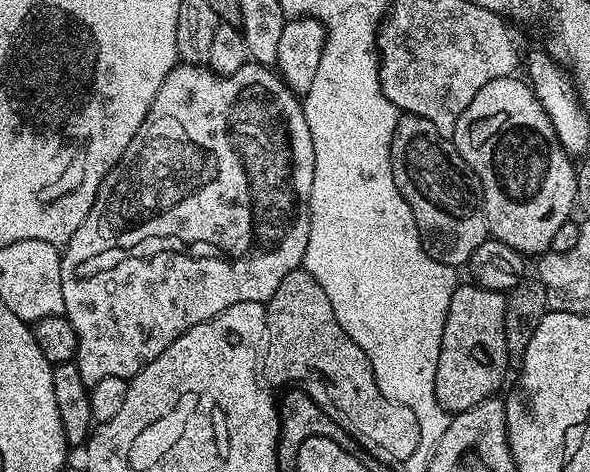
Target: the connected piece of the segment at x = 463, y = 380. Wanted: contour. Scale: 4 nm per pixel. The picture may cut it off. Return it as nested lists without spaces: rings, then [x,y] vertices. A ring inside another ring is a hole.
[[[458,285],[451,296],[451,308],[447,308],[447,320],[443,324],[439,364],[435,368],[435,396],[450,415],[461,414],[494,397],[509,366],[511,343],[505,332],[506,295],[500,290],[468,285]]]

